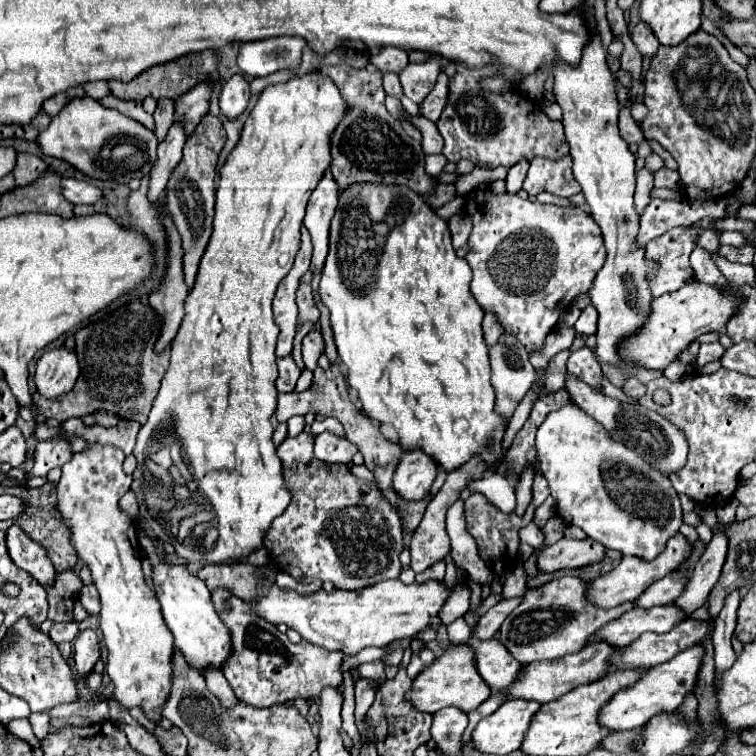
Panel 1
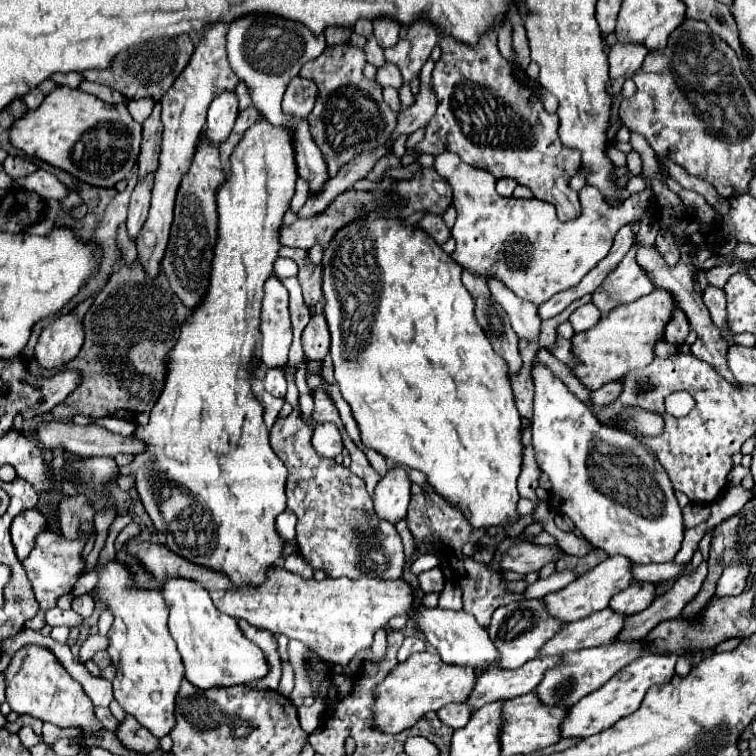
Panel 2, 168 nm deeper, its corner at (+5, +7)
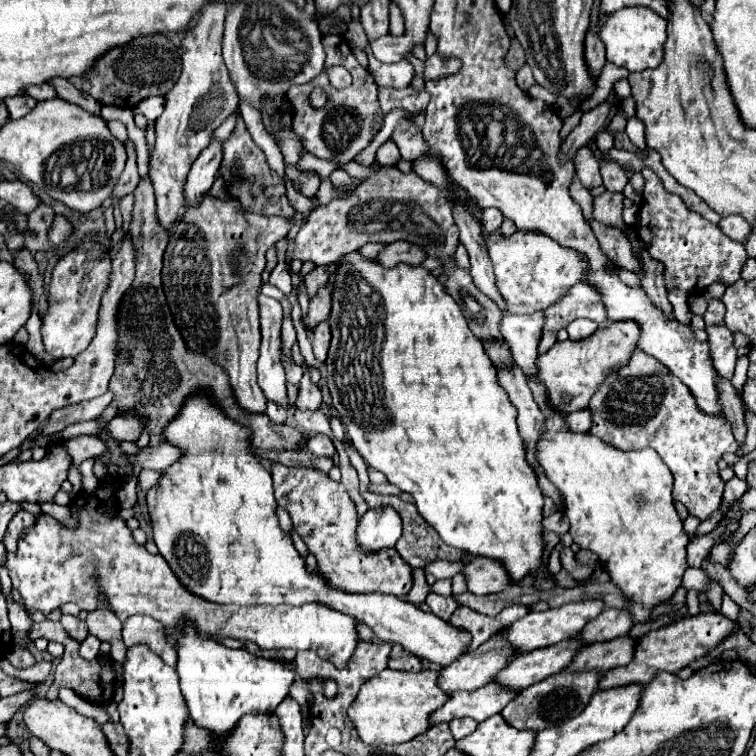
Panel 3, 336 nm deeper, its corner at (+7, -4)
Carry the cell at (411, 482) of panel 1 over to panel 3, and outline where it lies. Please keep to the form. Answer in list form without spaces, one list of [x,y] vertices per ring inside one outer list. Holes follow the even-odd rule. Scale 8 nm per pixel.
[[[370,508],[358,524],[358,542],[366,552],[394,546],[402,536],[402,520],[394,508]]]

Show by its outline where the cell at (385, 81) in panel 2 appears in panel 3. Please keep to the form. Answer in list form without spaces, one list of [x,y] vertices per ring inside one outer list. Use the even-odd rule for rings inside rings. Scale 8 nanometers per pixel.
[[[370,46],[365,50],[370,66],[368,72],[372,74],[378,88],[408,88],[410,80],[414,76],[414,68],[410,62],[398,62],[398,64],[382,64],[378,62]]]

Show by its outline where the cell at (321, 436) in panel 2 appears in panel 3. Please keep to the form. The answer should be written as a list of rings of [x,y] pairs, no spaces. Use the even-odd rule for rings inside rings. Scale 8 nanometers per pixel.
[[[312,436],[308,438],[308,444],[306,448],[314,454],[314,456],[326,456],[326,458],[332,458],[336,454],[336,448],[332,444],[332,440],[328,436]]]

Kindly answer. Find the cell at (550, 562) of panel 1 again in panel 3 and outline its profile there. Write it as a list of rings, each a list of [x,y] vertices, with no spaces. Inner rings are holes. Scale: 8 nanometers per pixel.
[[[486,556],[472,560],[462,572],[468,580],[468,590],[474,594],[502,592],[512,584],[508,574],[504,574],[504,564],[496,564],[496,560]]]

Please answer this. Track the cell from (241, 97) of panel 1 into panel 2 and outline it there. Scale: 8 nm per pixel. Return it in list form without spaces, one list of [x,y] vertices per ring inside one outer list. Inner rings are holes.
[[[220,93],[208,109],[208,123],[204,129],[206,141],[212,145],[222,145],[234,127],[236,115],[238,115],[238,101],[234,93]]]

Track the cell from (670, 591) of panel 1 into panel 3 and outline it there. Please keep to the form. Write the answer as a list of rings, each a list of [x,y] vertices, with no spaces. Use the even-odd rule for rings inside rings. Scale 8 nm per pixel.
[[[604,608],[604,612],[590,620],[584,630],[582,630],[582,638],[586,644],[594,644],[594,642],[602,642],[602,640],[612,640],[616,636],[624,636],[630,632],[632,628],[632,616],[628,616],[628,612],[618,610],[618,608]]]

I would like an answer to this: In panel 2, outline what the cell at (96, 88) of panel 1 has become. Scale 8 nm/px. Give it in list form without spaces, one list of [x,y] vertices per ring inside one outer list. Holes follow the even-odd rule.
[[[72,71],[72,73],[64,73],[64,75],[62,75],[62,73],[54,73],[54,75],[50,75],[50,79],[56,81],[58,85],[66,85],[66,87],[72,87],[72,89],[74,89],[74,87],[78,87],[78,83],[80,83],[84,77],[82,77],[80,73],[74,73],[74,71]]]

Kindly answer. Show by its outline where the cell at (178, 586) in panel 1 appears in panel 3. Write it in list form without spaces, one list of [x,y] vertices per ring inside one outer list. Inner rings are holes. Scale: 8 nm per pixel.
[[[182,620],[176,626],[176,644],[176,672],[190,716],[214,736],[224,736],[246,712],[272,712],[288,696],[294,674],[282,668],[280,662],[254,656],[248,650],[232,650],[204,638],[192,620]]]

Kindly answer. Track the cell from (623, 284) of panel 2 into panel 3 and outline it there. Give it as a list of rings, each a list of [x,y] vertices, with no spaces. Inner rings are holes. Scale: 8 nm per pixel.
[[[576,284],[570,288],[570,292],[560,298],[556,304],[552,304],[546,310],[546,324],[542,330],[542,340],[540,340],[540,354],[548,352],[552,344],[556,344],[556,334],[560,328],[566,328],[570,322],[576,318],[592,318],[598,326],[600,324],[610,324],[604,304],[600,304],[600,292],[592,288],[592,284]]]

